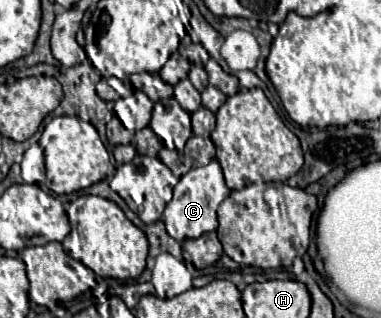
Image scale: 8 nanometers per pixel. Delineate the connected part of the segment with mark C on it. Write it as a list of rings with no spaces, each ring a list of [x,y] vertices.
[[[212,160],[208,166],[192,168],[188,174],[180,178],[180,182],[174,188],[174,198],[164,210],[164,224],[172,238],[178,242],[186,238],[198,238],[206,232],[212,232],[218,228],[218,216],[216,210],[224,198],[230,196],[230,188],[224,182],[222,168],[216,160]]]

